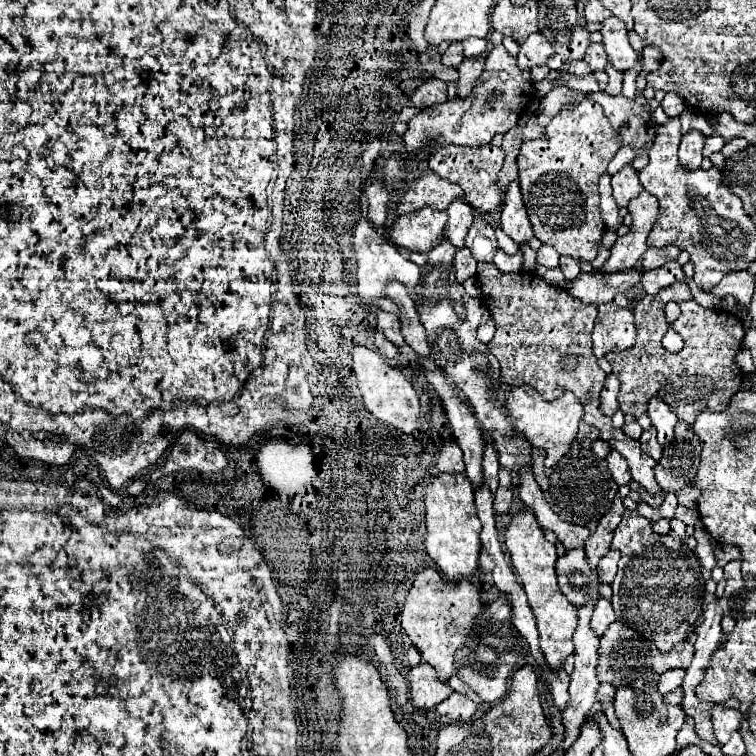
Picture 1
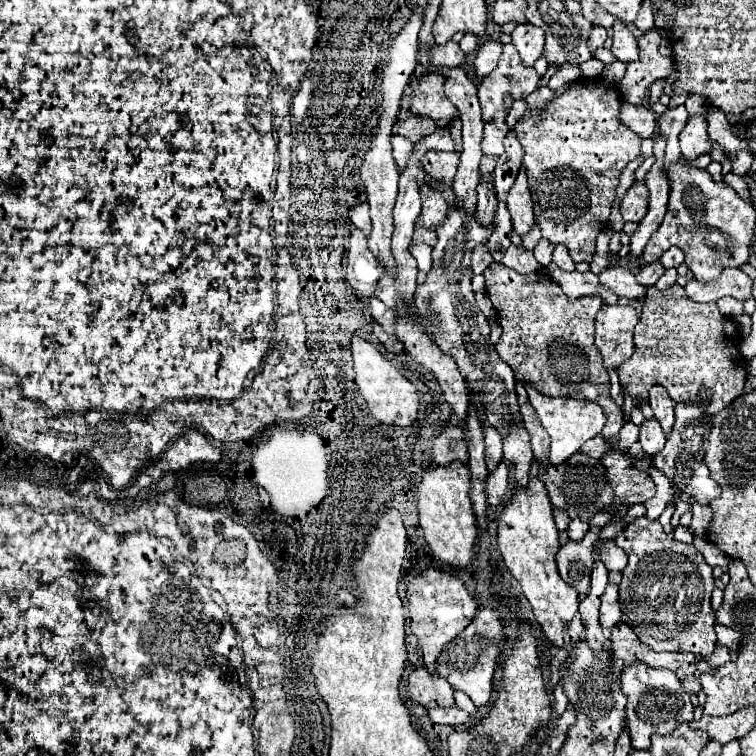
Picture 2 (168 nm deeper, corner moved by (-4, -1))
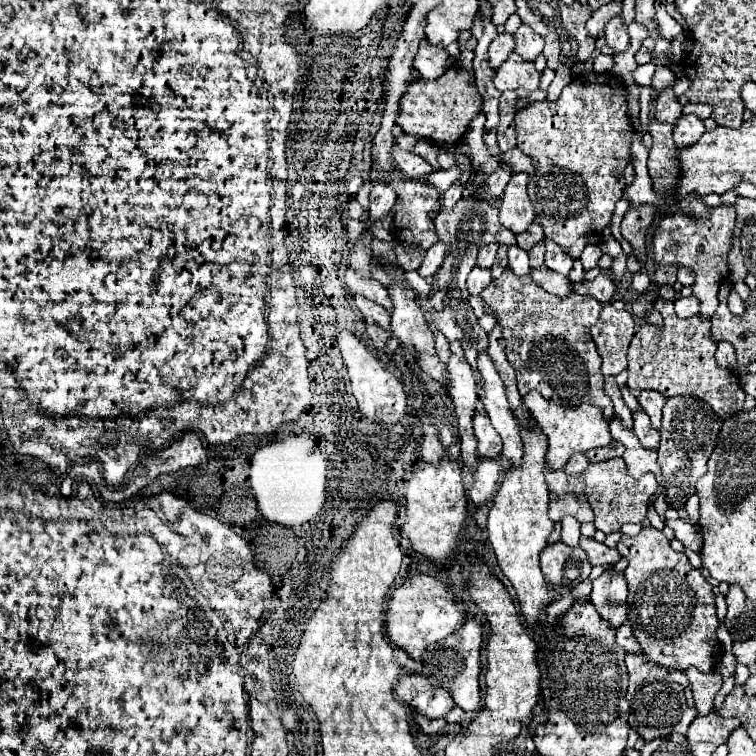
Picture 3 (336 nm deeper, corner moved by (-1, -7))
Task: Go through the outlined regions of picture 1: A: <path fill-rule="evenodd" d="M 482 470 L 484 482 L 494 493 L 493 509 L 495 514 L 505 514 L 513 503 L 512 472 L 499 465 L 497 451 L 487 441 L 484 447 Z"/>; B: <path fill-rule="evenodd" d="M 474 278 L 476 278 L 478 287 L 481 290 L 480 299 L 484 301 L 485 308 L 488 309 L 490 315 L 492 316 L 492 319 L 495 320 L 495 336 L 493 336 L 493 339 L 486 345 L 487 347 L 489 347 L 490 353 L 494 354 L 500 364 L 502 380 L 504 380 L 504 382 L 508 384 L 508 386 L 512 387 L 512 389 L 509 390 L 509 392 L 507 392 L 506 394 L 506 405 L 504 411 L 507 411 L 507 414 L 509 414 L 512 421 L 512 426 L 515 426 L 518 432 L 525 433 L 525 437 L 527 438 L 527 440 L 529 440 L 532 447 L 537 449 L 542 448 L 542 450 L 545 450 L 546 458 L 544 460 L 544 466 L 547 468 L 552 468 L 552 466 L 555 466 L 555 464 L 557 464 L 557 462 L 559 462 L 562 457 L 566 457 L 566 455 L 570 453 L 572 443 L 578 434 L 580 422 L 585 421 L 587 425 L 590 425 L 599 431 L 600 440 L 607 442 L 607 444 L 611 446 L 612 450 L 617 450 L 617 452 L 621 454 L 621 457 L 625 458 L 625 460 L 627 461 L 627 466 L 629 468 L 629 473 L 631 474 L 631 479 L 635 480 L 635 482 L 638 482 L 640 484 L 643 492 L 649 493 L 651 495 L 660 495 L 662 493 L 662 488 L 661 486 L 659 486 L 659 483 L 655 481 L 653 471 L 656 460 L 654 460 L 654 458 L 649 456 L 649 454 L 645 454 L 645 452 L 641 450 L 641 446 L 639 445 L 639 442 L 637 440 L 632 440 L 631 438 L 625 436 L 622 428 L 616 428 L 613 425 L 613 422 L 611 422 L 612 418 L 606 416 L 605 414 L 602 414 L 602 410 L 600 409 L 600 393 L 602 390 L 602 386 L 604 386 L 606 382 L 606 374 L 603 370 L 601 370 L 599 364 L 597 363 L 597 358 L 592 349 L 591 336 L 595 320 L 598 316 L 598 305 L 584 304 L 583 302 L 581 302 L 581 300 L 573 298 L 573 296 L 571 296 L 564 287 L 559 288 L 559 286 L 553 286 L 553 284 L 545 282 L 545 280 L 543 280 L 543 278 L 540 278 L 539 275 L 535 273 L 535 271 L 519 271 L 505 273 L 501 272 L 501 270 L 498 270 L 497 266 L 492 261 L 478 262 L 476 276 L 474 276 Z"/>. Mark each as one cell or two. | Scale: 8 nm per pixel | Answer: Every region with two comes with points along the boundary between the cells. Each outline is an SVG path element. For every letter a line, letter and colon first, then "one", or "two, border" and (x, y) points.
A: two, border (501, 466), (497, 472), (498, 485), (494, 493)
B: two, border (512, 387), (528, 384), (548, 400), (570, 391), (583, 406), (582, 420)

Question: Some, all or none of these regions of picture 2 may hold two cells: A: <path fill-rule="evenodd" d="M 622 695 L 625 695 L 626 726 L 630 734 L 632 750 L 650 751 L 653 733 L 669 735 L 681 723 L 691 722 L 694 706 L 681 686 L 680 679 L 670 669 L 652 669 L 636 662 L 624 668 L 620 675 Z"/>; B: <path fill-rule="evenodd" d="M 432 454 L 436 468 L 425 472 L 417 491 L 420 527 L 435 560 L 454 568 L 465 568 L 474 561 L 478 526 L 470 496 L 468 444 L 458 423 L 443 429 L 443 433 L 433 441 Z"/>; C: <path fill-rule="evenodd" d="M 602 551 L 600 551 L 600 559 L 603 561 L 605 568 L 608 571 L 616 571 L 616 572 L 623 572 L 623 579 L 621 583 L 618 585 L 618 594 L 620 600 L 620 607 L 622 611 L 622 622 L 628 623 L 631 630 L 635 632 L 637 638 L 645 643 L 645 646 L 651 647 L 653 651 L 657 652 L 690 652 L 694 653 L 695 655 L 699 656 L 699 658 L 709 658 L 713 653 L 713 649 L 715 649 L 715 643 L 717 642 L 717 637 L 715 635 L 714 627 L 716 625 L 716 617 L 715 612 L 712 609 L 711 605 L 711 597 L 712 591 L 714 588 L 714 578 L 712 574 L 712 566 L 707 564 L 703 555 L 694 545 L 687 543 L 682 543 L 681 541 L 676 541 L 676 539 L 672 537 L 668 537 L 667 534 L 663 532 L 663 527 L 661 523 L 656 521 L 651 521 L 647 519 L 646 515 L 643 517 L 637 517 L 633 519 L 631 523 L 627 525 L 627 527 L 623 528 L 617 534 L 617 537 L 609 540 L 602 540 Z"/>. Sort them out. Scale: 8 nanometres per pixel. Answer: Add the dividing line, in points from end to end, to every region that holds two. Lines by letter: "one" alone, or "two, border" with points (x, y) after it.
A: one
B: two, border (466, 465), (460, 460), (452, 460), (447, 465), (436, 466)
C: two, border (614, 540), (627, 556), (627, 562), (622, 571)

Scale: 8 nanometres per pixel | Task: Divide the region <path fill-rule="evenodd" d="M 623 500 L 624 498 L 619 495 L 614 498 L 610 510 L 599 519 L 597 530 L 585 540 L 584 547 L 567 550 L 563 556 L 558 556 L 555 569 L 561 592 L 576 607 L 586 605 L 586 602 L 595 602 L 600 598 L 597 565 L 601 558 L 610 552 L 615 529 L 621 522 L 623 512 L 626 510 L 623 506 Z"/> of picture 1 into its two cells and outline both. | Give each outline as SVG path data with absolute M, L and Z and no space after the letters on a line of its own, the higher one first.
M619 495L614 498L610 510L599 519L597 530L590 534L584 542L586 560L596 576L598 575L597 565L601 558L610 552L615 529L626 510L623 506L623 500L624 498Z
M584 547L558 556L555 569L561 592L571 604L579 607L600 598L600 583L586 560Z

